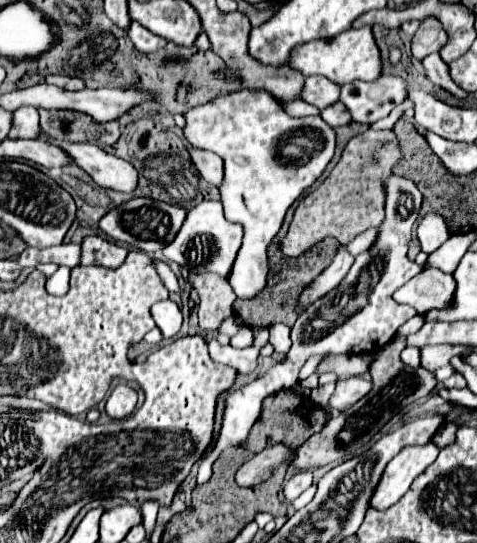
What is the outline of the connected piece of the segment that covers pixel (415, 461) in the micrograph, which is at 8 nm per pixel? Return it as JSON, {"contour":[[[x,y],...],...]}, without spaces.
{"contour":[[[433,442],[425,446],[407,446],[399,456],[395,456],[379,482],[379,488],[375,490],[375,496],[371,498],[373,508],[389,508],[395,504],[411,486],[411,482],[437,458],[439,450]]]}

